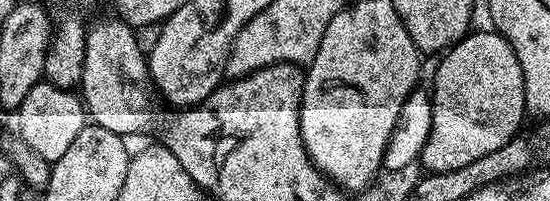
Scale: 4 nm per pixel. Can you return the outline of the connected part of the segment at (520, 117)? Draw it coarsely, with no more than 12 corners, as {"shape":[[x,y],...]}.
{"shape":[[492,29],[433,75],[426,172],[495,153],[527,119],[523,69]]}

